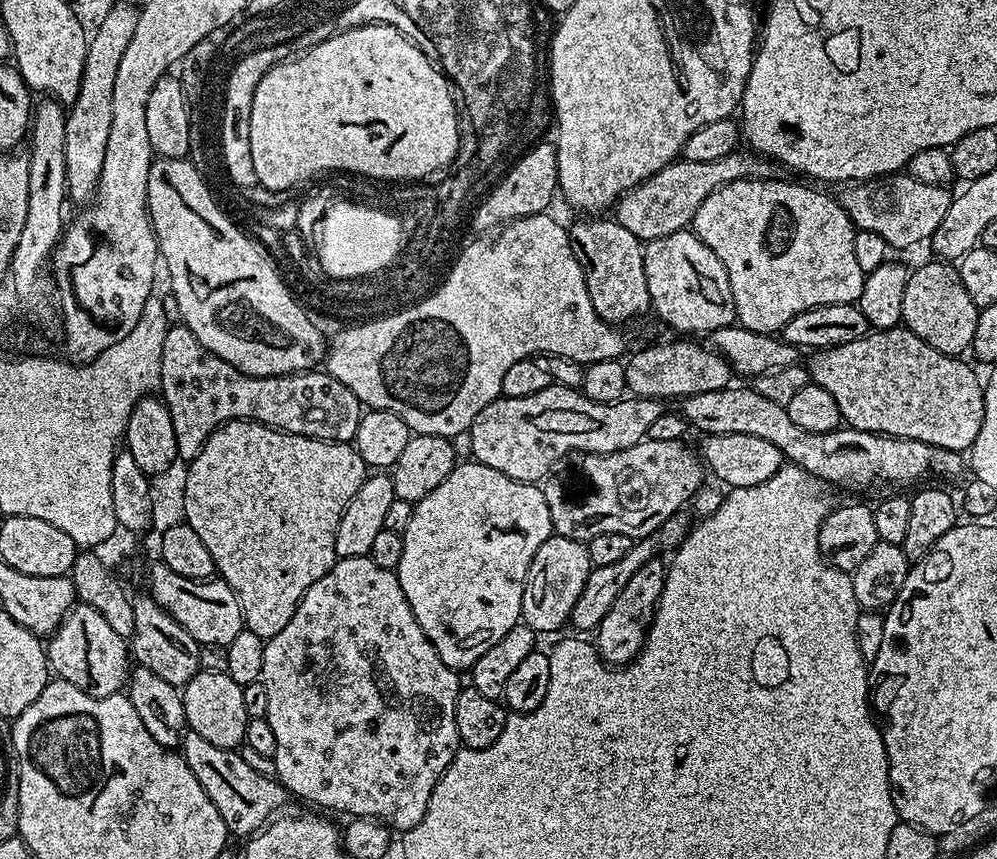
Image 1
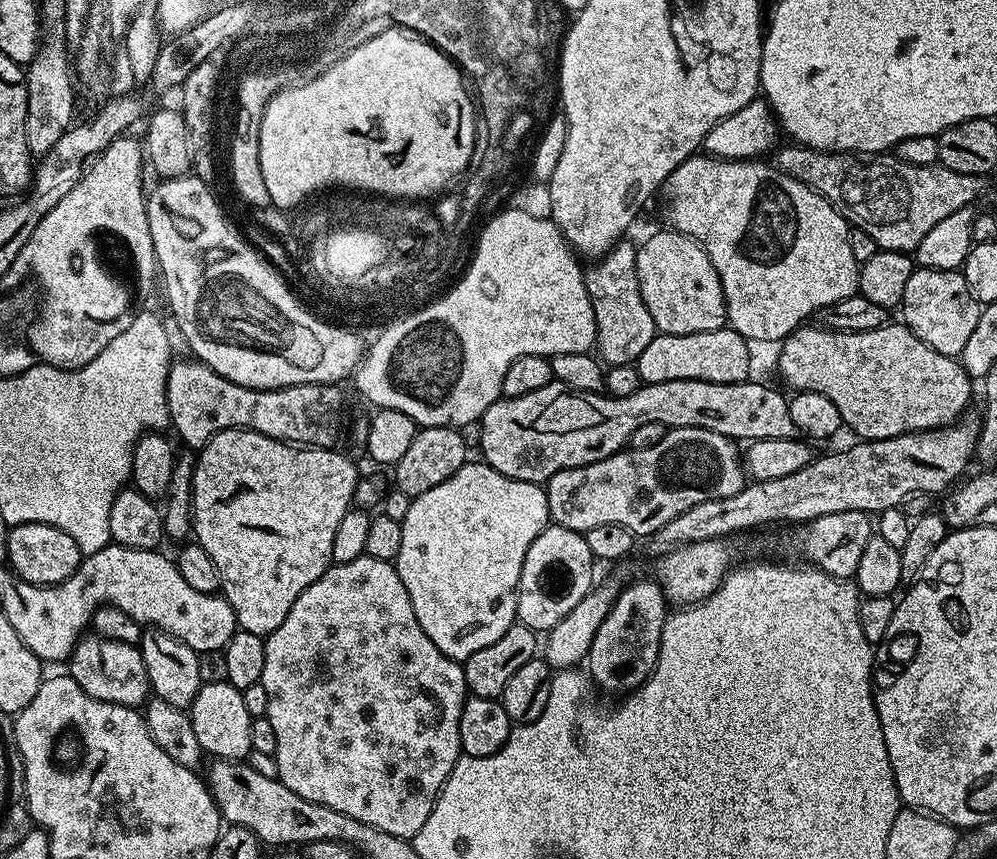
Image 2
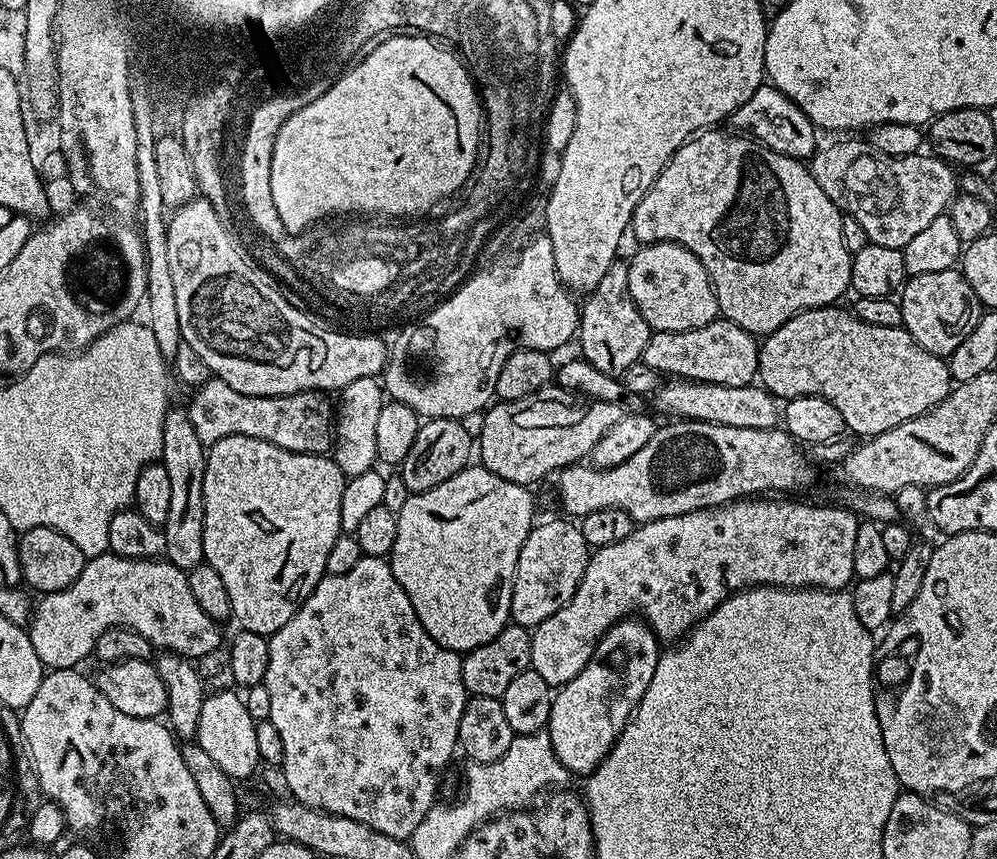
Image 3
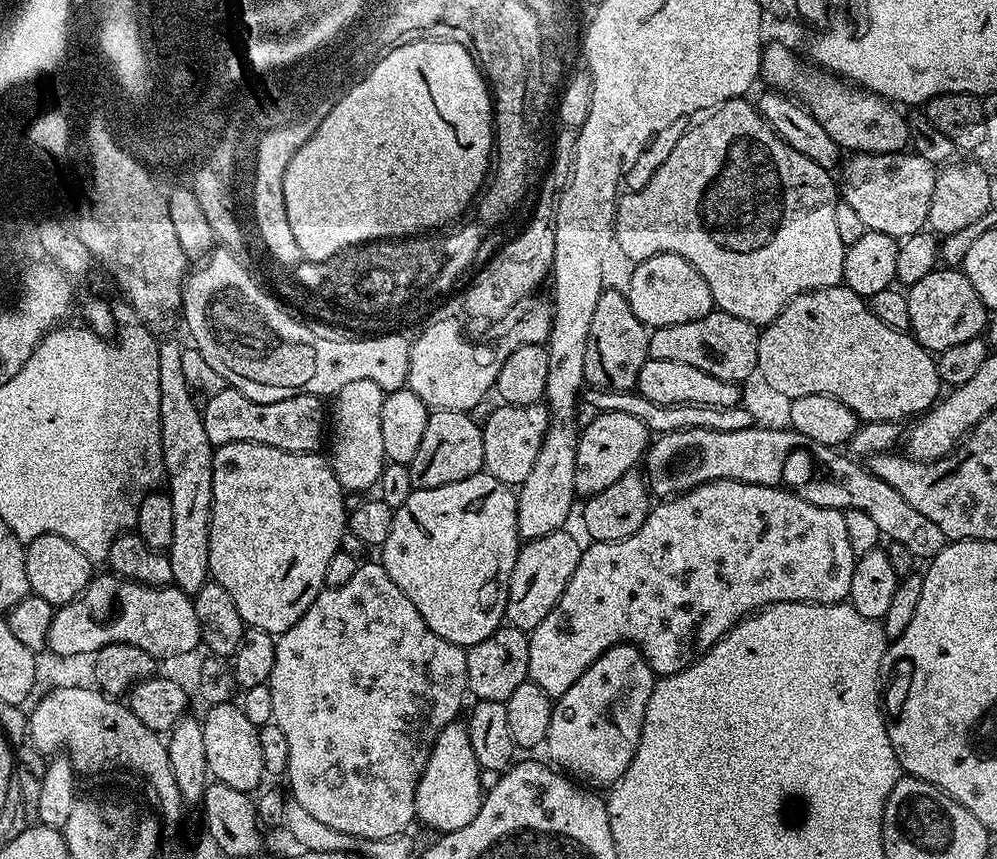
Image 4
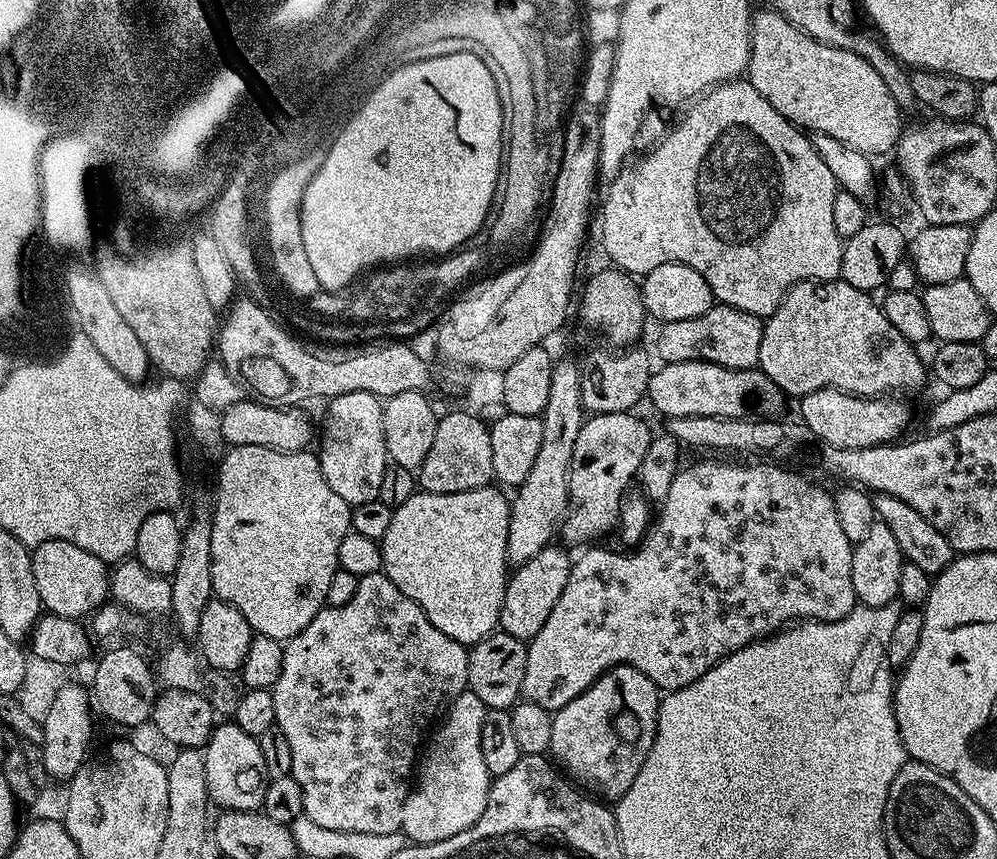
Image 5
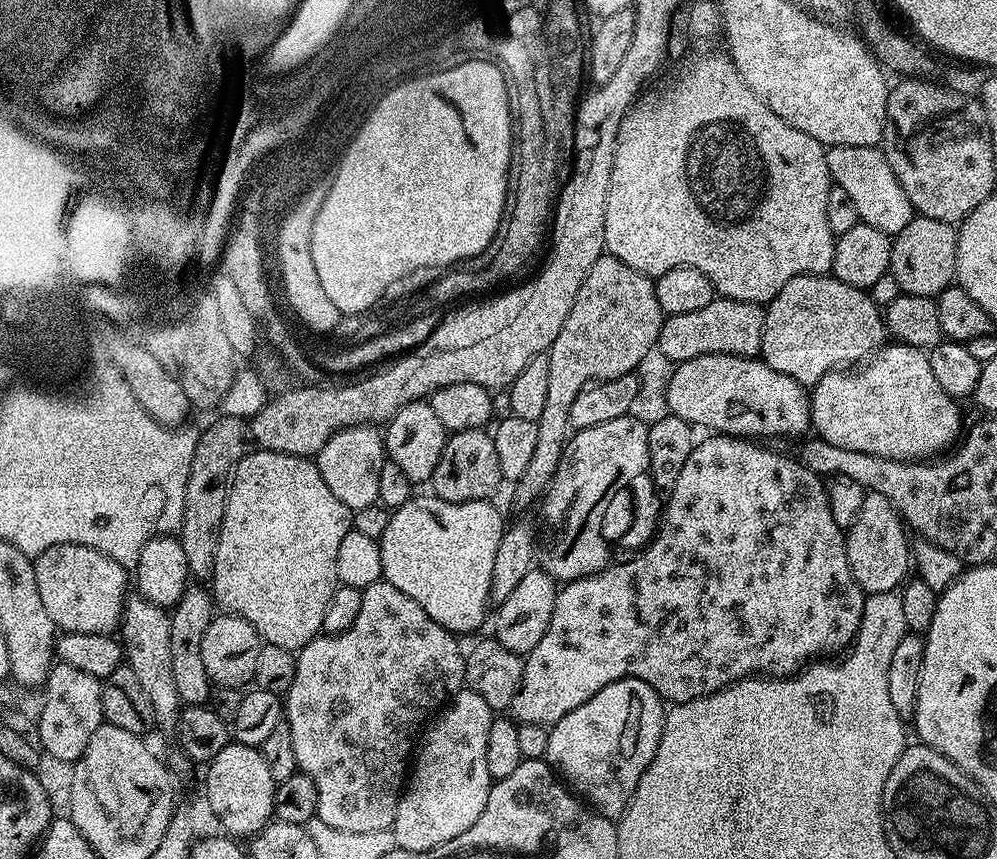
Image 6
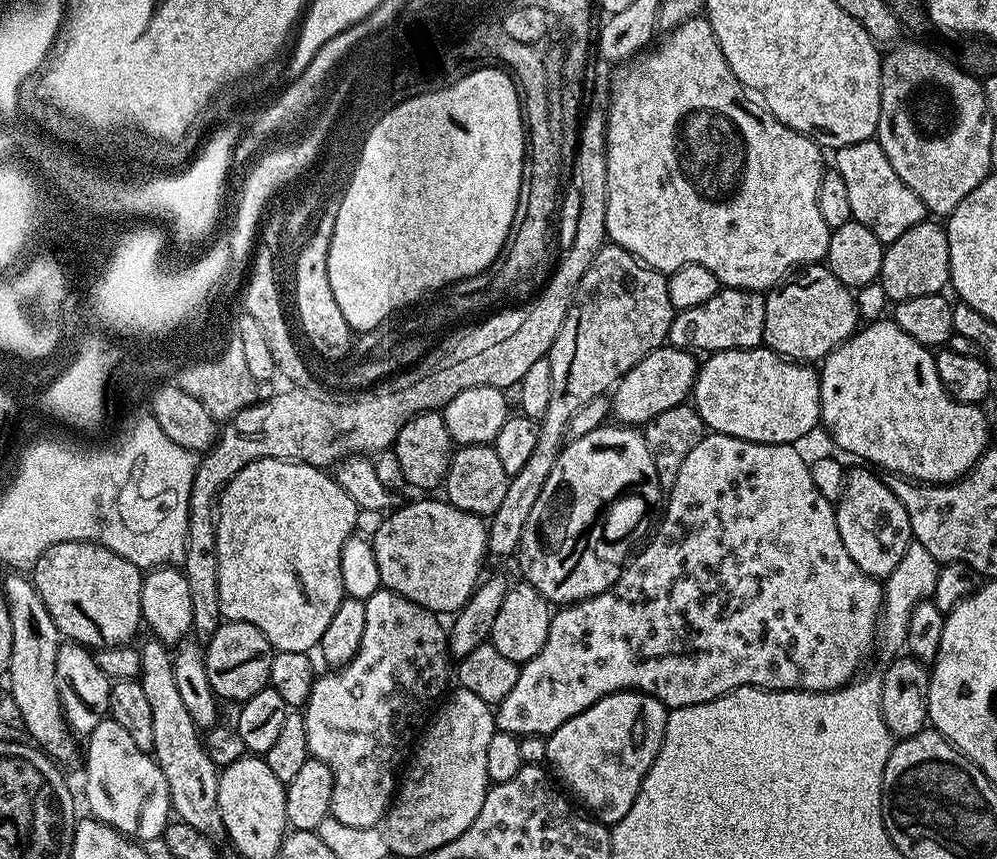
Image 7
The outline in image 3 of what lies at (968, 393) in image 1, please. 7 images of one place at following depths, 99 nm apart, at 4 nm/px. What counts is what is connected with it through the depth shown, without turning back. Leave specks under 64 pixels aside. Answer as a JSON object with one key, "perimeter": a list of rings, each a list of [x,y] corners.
{"perimeter":[[[841,306],[811,308],[790,318],[778,330],[763,337],[760,344],[760,370],[758,380],[773,396],[781,401],[796,396],[824,396],[842,414],[844,427],[849,433],[857,432],[860,438],[871,438],[888,431],[908,419],[938,406],[954,387],[954,381],[945,357],[930,354],[914,342],[901,326],[870,326],[862,322],[855,311]]]}

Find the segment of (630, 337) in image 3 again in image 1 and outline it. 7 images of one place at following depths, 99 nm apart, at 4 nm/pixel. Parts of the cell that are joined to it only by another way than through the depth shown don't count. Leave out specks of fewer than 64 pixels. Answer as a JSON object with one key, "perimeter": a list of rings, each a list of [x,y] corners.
{"perimeter":[[[576,218],[568,228],[570,246],[574,250],[574,258],[578,258],[578,266],[582,266],[582,274],[586,278],[586,290],[590,294],[590,302],[594,302],[594,310],[598,310],[598,318],[613,326],[624,326],[627,320],[636,320],[639,316],[649,315],[650,286],[646,286],[646,266],[644,265],[644,244],[626,226],[622,226],[615,218]]]}

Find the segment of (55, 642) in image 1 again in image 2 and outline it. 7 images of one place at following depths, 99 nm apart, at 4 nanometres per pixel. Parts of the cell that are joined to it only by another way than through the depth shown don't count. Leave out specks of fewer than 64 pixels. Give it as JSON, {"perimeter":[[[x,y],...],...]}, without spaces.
{"perimeter":[[[85,634],[68,657],[66,667],[67,675],[78,682],[78,686],[82,686],[90,698],[134,709],[139,709],[149,699],[146,662],[142,662],[142,654],[135,644],[123,644],[95,634]]]}

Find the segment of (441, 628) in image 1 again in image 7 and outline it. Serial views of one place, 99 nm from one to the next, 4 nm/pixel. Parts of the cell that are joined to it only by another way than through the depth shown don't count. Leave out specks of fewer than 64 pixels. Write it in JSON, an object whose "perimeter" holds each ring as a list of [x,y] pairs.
{"perimeter":[[[416,500],[405,508],[397,507],[389,511],[382,526],[378,526],[370,538],[370,543],[374,558],[378,558],[378,574],[383,587],[430,612],[455,614],[478,587],[480,563],[486,560],[488,550],[488,529],[481,517],[458,510],[453,504],[440,500]]]}

